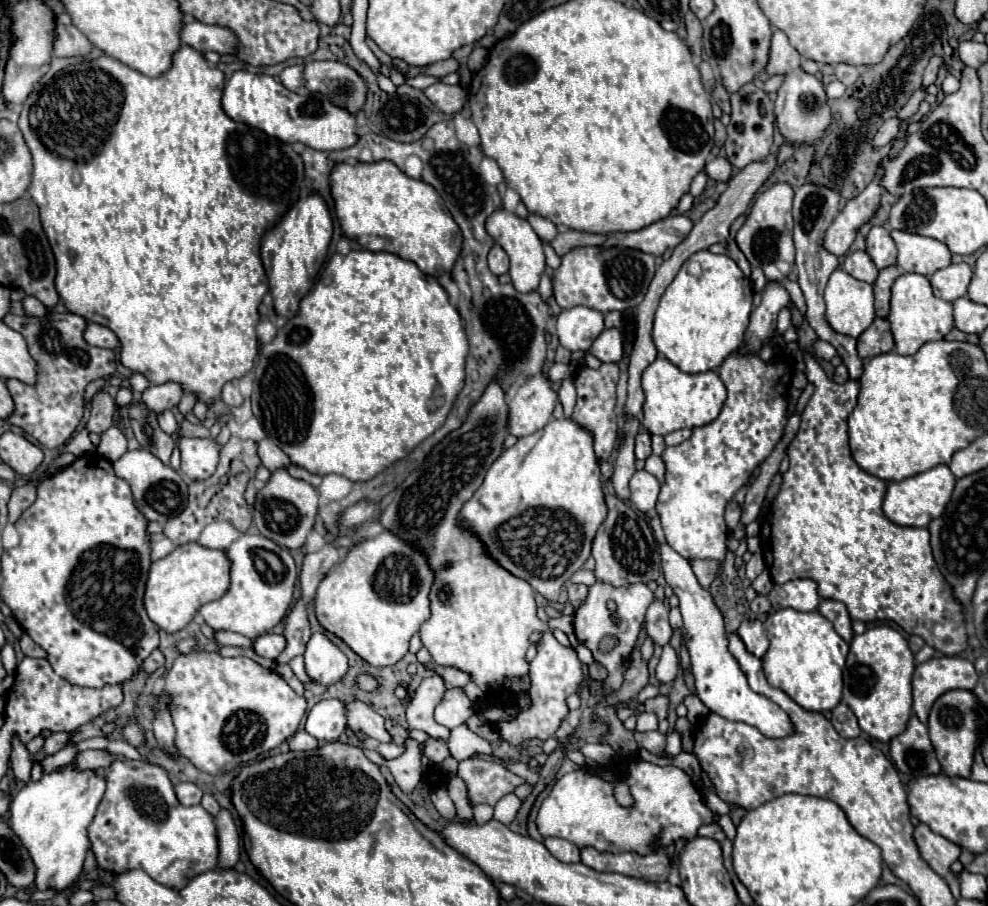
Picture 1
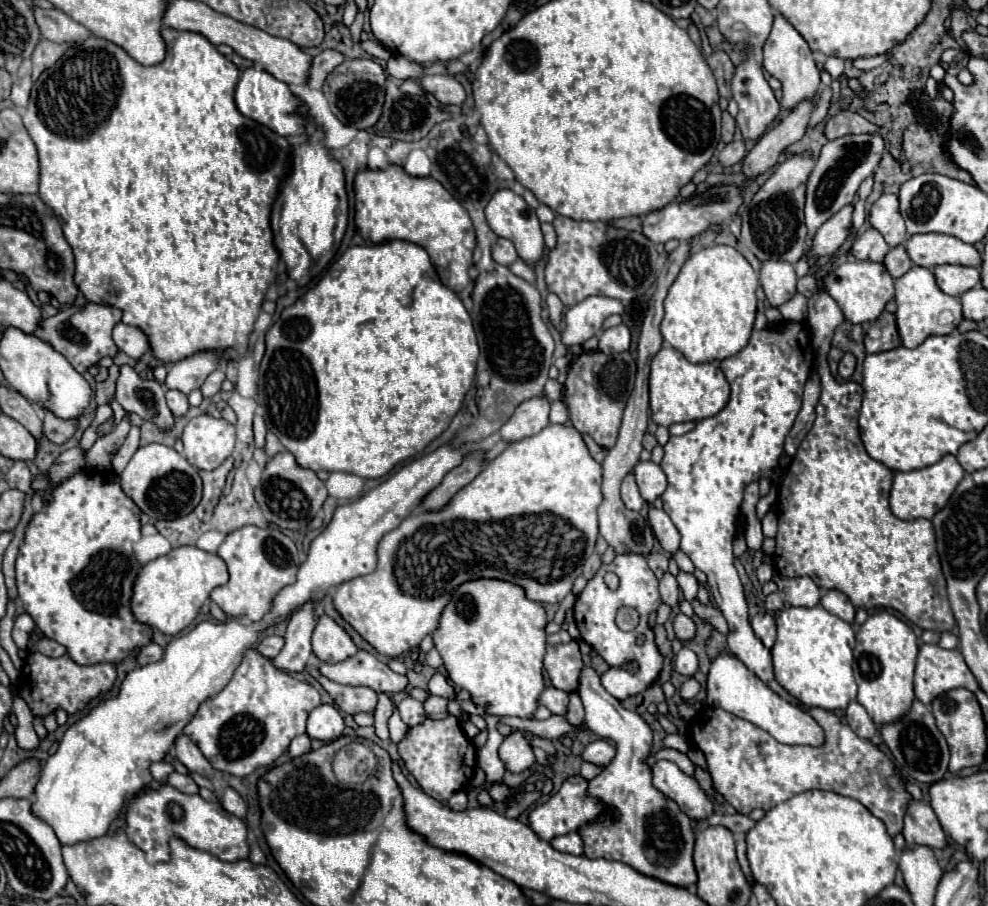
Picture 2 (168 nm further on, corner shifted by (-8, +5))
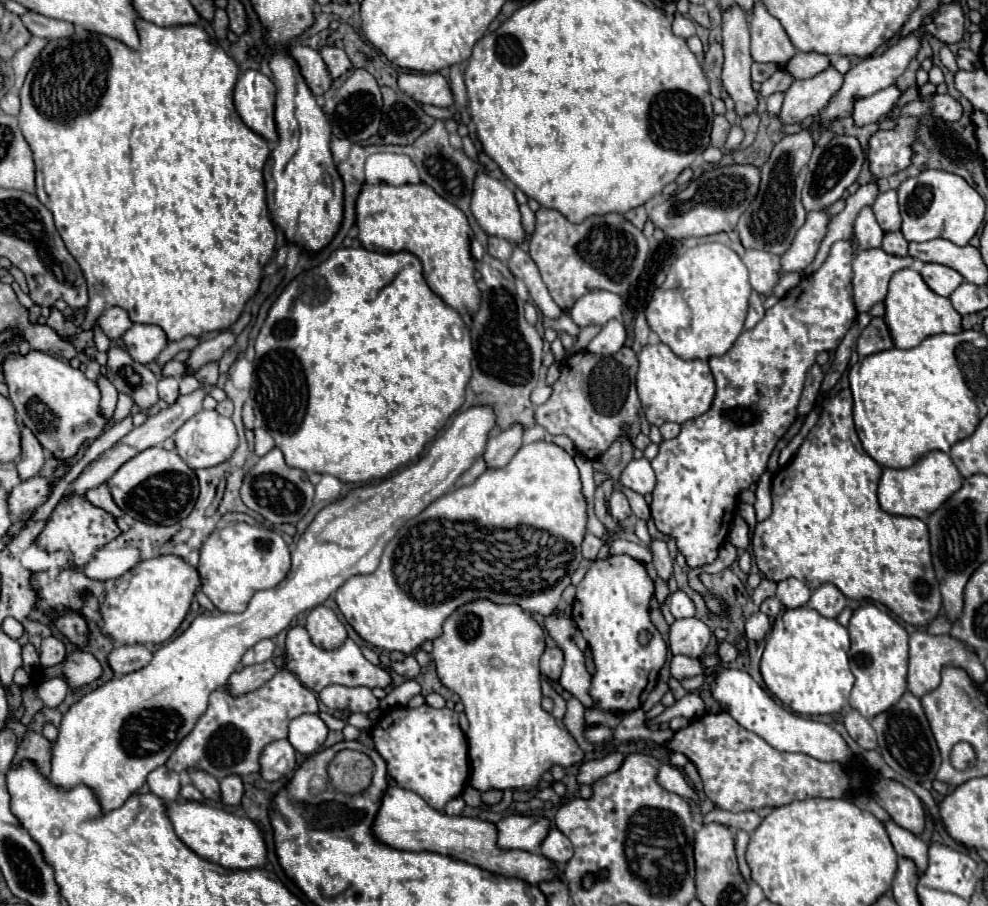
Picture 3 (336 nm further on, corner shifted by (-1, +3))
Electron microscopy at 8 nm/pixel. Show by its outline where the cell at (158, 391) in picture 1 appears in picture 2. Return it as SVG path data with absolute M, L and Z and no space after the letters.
M201 351L195 353L175 365L169 367L167 379L165 379L165 389L177 389L185 395L189 395L193 389L199 389L207 375L219 367L221 355L211 353L211 351Z

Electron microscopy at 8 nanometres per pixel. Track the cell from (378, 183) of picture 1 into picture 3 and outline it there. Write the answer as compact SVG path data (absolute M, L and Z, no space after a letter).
M366 183L360 191L360 197L356 201L356 225L360 229L358 241L364 249L374 249L380 253L398 253L398 251L408 251L414 253L422 265L424 265L424 277L428 287L432 289L434 295L438 295L448 307L458 311L460 315L474 315L480 305L480 289L474 279L474 259L470 255L470 225L466 215L442 199L434 189L430 189L424 183L418 185L370 185Z

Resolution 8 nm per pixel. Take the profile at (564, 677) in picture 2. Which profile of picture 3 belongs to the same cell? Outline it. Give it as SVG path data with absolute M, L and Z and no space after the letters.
M552 647L552 649L544 651L544 655L540 659L542 675L546 675L552 681L558 681L560 673L562 673L562 665L564 665L564 653L558 647Z

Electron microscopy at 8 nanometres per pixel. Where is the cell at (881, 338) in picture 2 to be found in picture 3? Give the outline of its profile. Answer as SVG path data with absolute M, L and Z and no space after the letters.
M872 317L870 325L860 333L856 351L858 351L860 357L866 357L866 355L872 355L872 353L892 349L892 347L894 347L894 343L892 343L892 337L890 337L890 331L888 331L884 319Z

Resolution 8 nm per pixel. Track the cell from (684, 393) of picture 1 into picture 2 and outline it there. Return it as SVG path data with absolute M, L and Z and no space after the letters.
M663 347L651 361L649 375L649 395L651 395L651 419L657 425L669 427L683 421L699 421L719 413L731 395L729 383L723 371L715 363L691 363L673 347Z

